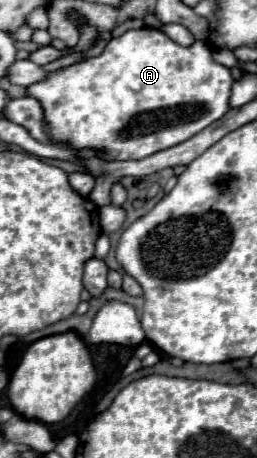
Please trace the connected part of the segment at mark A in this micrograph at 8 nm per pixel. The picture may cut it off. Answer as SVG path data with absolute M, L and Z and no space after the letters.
M139 28L111 38L101 56L73 64L49 74L49 78L27 88L45 110L45 124L51 138L65 140L73 148L95 148L111 160L135 160L181 144L229 112L231 70L211 58L205 42L181 46L163 30Z

